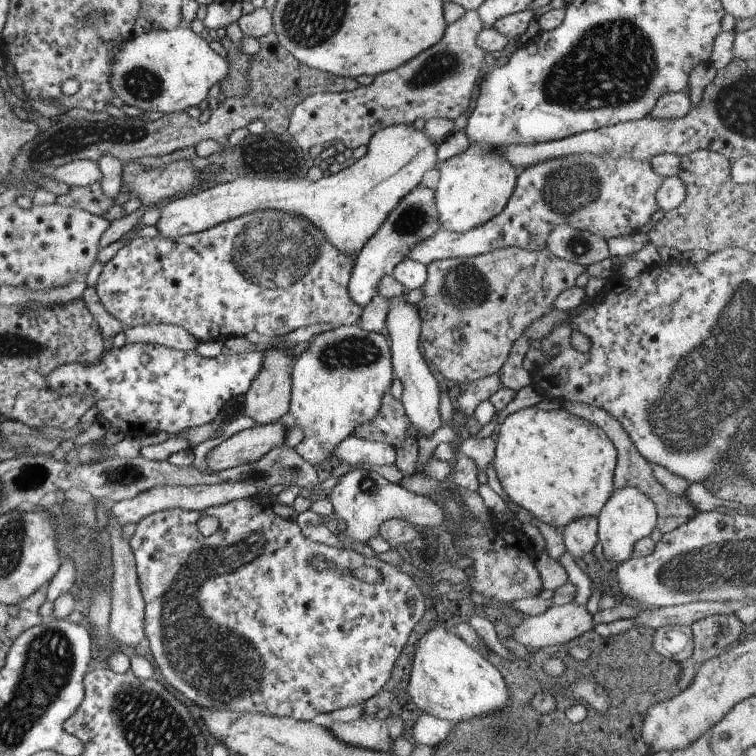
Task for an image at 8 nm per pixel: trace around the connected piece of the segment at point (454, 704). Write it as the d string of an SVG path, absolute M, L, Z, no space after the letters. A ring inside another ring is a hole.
M435 626L433 629L426 631L423 636L415 642L407 688L411 700L415 703L415 706L425 712L425 715L445 719L449 722L465 722L465 718L477 718L479 714L493 714L493 710L501 710L501 706L505 706L505 702L509 700L509 692L507 692L507 688L505 688L502 674L497 670L494 664L490 660L487 660L487 658L473 648L473 646L467 645L455 632L440 626Z

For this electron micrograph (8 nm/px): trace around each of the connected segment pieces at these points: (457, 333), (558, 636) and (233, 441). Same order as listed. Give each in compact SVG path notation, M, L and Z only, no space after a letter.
M517 247L495 248L475 256L429 262L426 280L421 286L422 299L416 304L417 316L421 318L418 342L423 358L431 362L443 378L460 384L496 374L509 354L511 344L527 326L553 307L557 295L573 287L574 278L583 272L586 272L583 265L571 265L553 256L547 249L529 252Z
M571 602L553 605L543 614L528 616L513 628L509 638L525 648L538 650L543 646L569 642L594 627L591 612L585 606Z
M284 417L232 434L205 454L205 466L209 470L222 471L259 460L271 448L284 445L286 427L288 427L284 424L288 421L290 419Z

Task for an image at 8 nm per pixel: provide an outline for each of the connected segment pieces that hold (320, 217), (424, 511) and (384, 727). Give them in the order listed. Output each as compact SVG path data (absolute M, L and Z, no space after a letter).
M422 123L393 124L377 130L366 144L366 153L337 173L325 173L316 181L306 177L281 180L238 176L225 179L209 190L177 198L158 208L159 220L154 226L158 236L175 239L252 212L278 210L313 224L326 242L341 254L357 256L391 208L417 187L427 170L434 168L437 146L439 144L424 133Z
M354 469L339 477L339 480L326 494L333 516L340 518L342 525L337 540L345 546L365 544L369 538L377 535L379 524L389 519L405 519L413 527L437 527L443 524L445 512L429 497L409 492L398 484L390 483L376 472L366 469Z
M361 717L347 722L333 720L327 728L333 738L349 742L351 746L361 746L377 752L392 752L391 742L403 737L399 718L391 717L386 721L374 721L374 719L374 717Z

